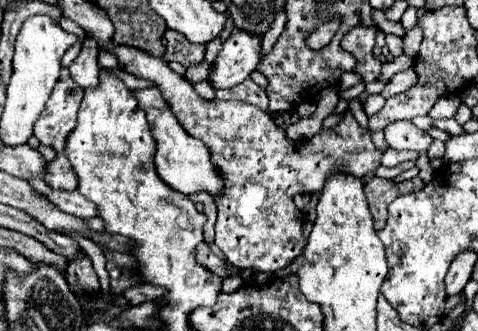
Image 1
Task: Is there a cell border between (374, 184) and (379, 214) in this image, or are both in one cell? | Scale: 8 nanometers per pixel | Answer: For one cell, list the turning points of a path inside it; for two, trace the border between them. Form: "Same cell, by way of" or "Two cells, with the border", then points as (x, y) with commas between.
Same cell, by way of (381, 213)

